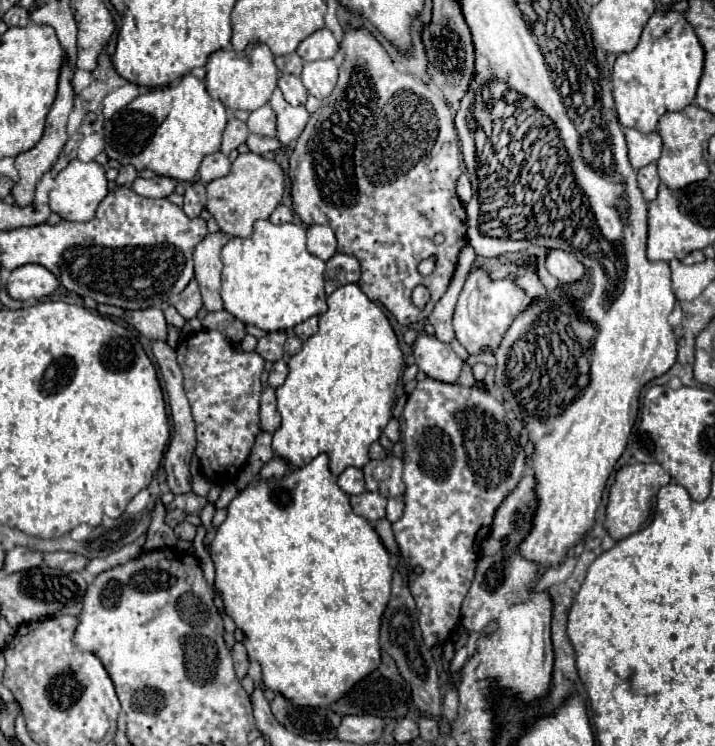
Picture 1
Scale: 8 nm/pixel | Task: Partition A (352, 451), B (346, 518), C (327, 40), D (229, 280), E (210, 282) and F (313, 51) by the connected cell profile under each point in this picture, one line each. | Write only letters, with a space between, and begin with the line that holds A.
A
B
C F
D
E

